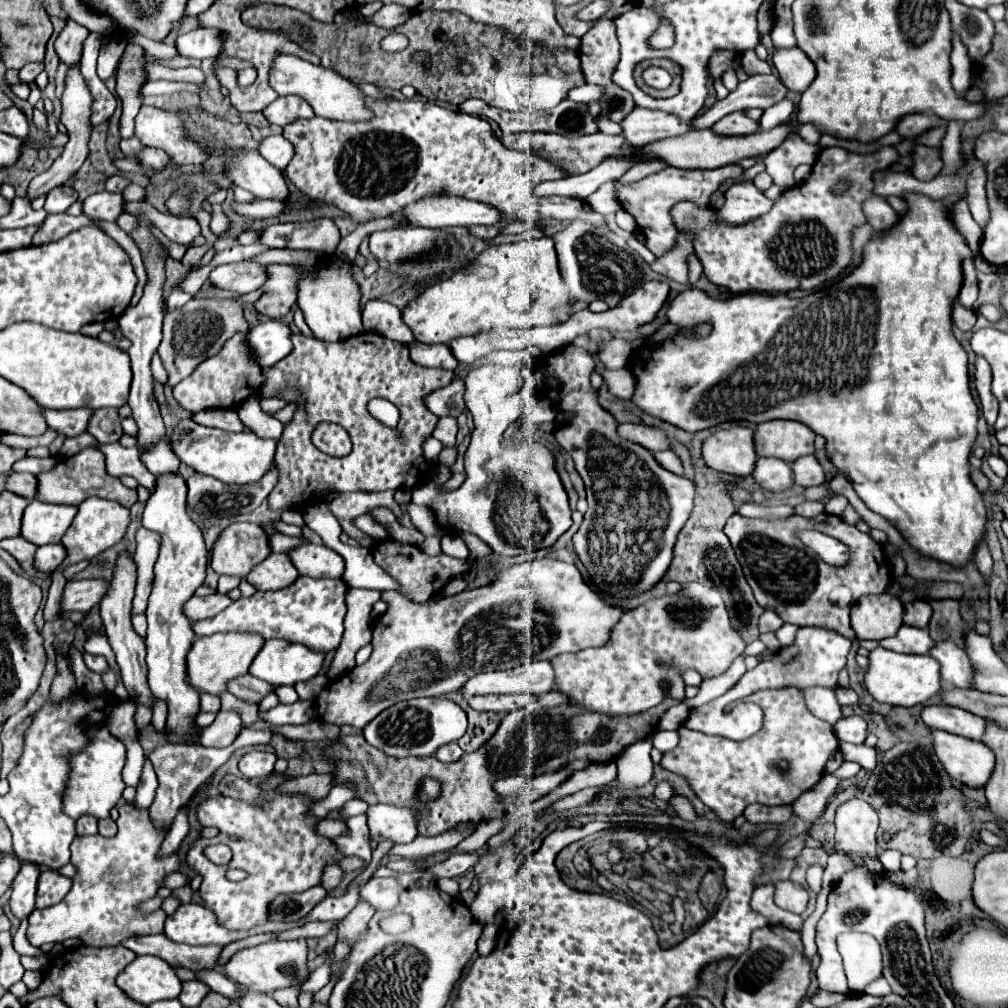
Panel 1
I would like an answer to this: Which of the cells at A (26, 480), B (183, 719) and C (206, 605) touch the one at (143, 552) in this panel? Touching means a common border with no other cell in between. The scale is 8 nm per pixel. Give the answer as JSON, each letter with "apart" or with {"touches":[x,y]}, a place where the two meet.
{"A":"apart","B":{"touches":[154,563]},"C":"apart"}

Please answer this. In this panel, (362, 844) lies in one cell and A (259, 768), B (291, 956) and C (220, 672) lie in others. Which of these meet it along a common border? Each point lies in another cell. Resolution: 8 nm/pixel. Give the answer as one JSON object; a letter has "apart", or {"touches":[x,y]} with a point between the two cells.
{"A":"apart","B":"apart","C":"apart"}

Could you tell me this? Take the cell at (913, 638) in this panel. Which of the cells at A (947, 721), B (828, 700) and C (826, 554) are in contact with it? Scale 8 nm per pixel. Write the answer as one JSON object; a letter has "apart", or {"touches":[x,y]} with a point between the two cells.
{"A":"apart","B":"apart","C":"apart"}

